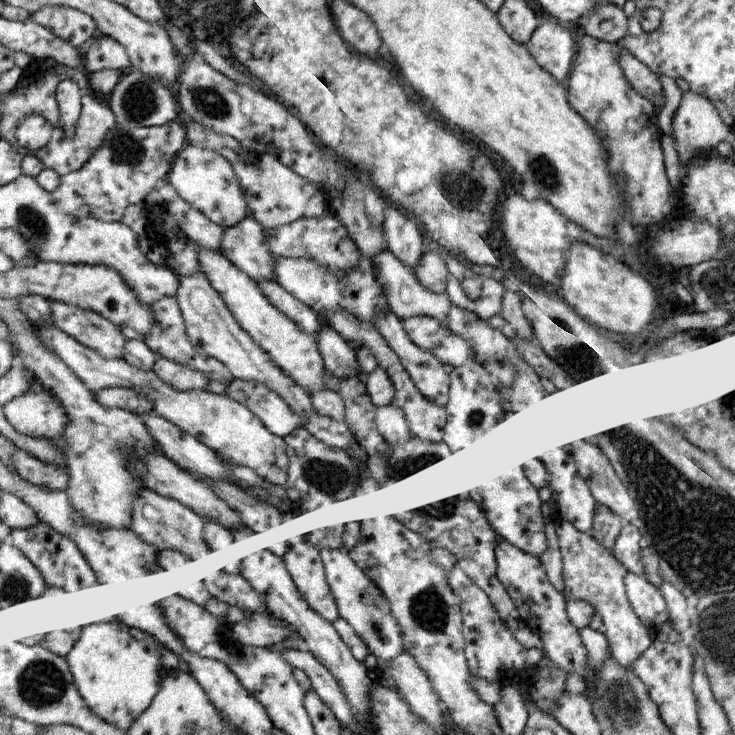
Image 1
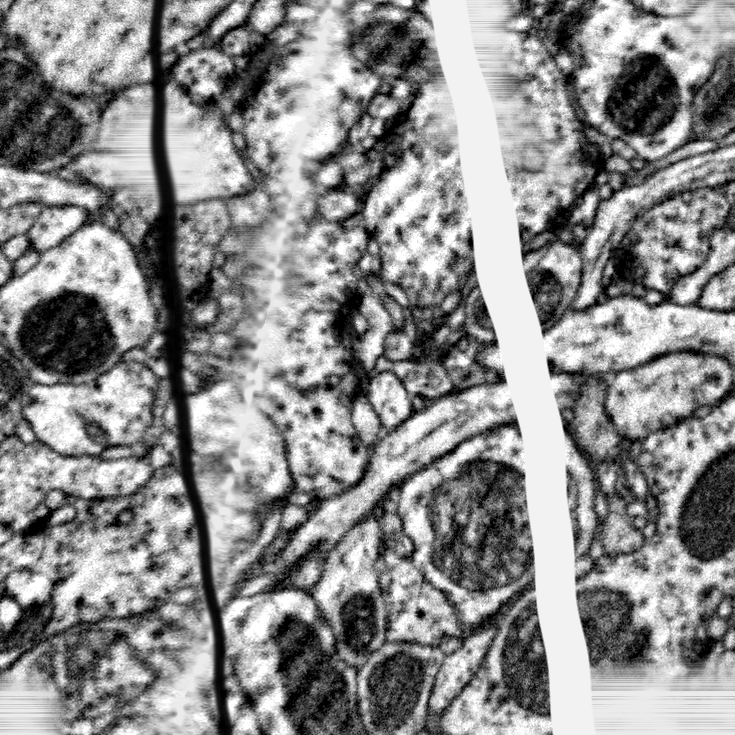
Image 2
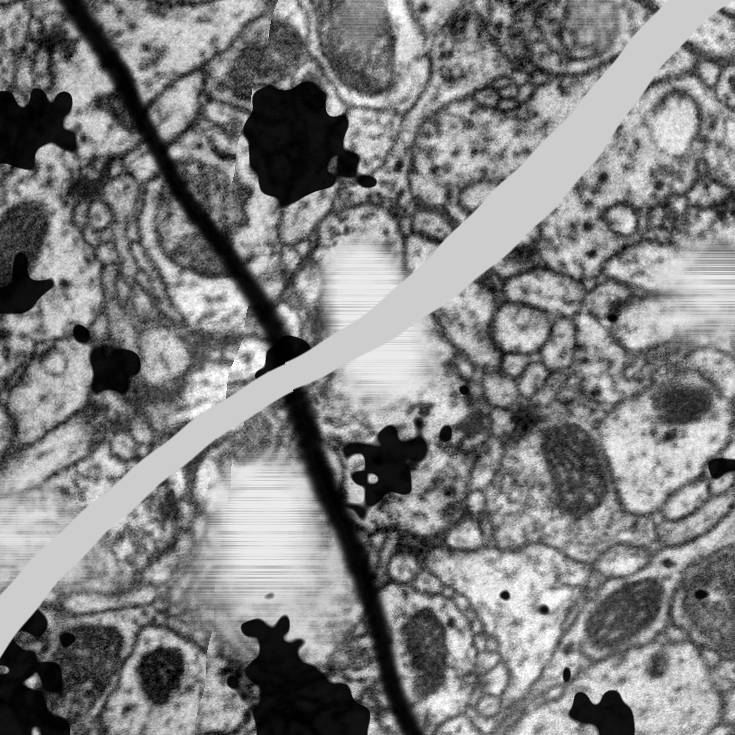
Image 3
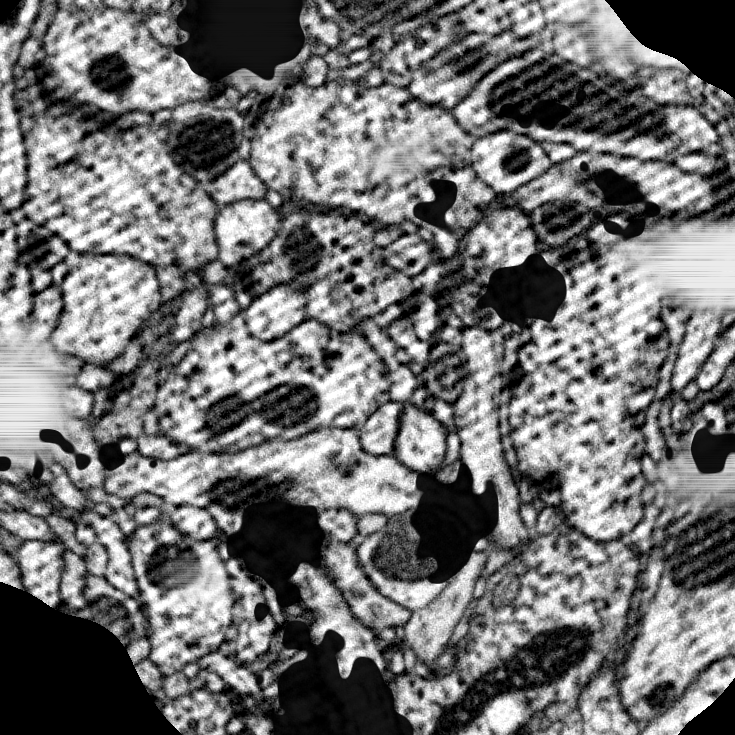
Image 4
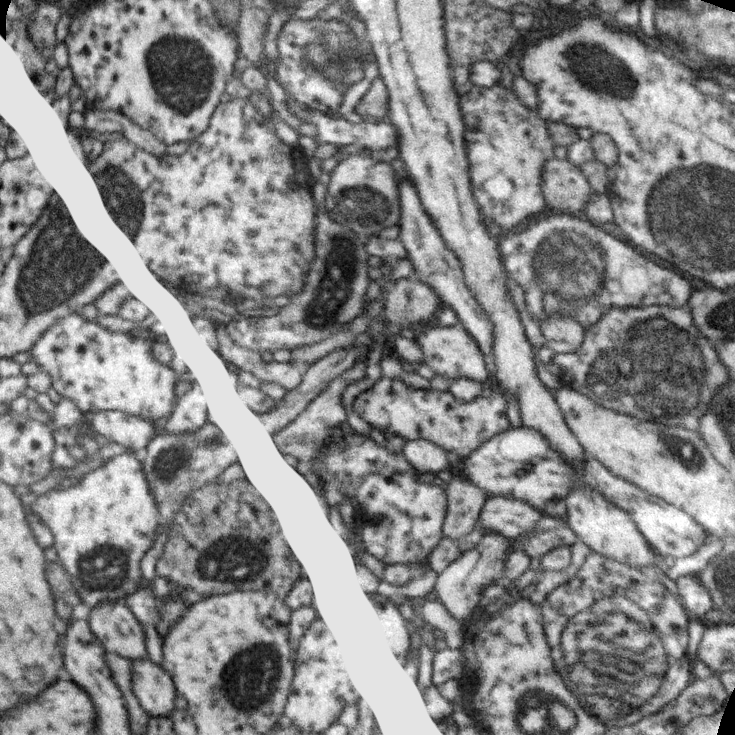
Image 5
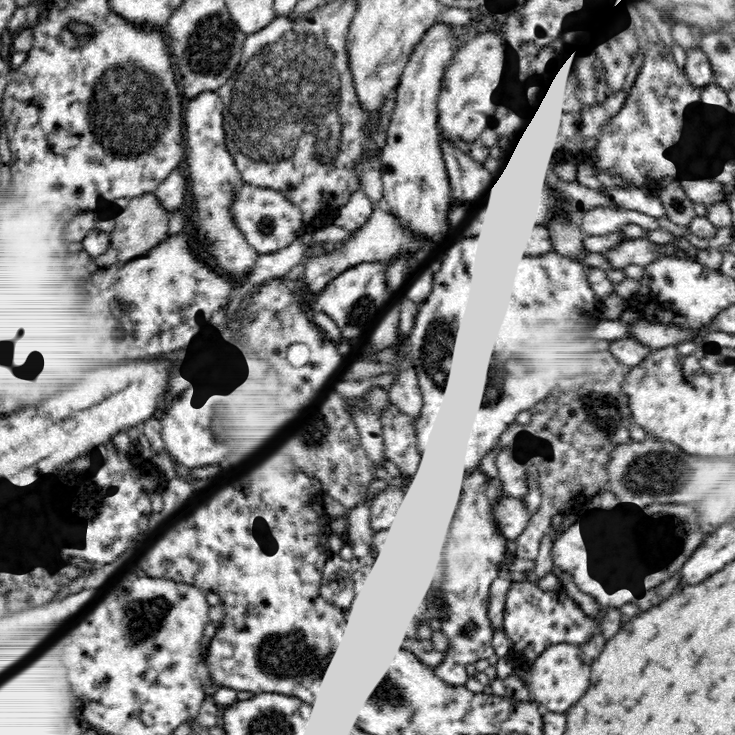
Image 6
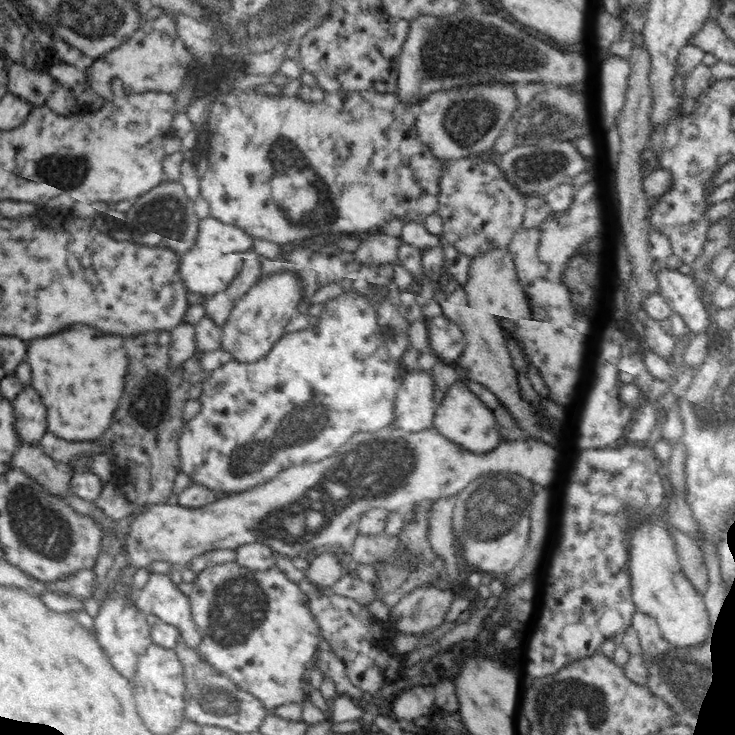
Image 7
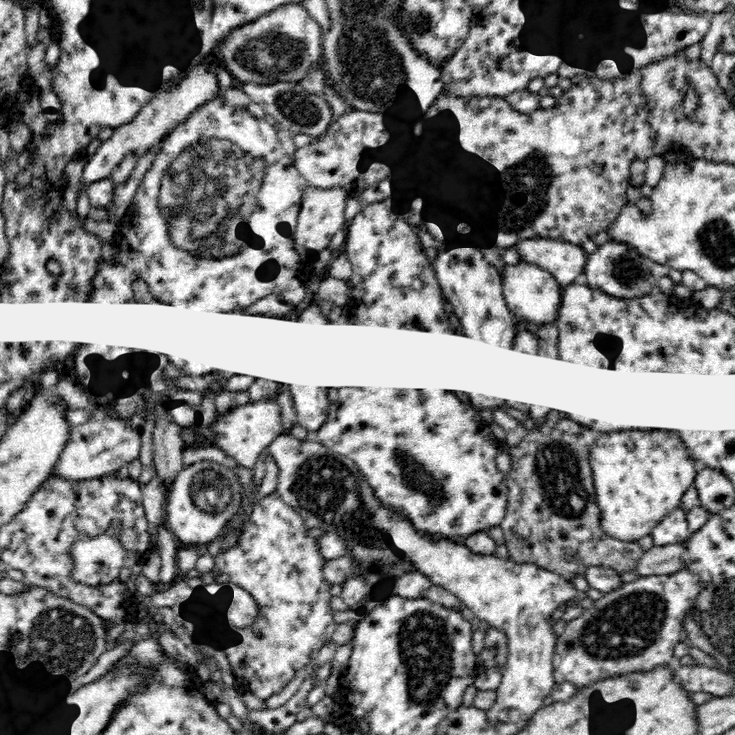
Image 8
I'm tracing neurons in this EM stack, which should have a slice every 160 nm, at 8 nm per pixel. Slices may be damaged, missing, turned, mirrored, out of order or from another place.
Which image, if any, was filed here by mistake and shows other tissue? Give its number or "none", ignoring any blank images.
1

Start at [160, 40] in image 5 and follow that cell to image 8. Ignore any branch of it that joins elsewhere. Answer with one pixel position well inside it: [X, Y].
[176, 706]

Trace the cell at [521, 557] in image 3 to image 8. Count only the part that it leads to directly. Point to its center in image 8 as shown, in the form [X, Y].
[327, 488]

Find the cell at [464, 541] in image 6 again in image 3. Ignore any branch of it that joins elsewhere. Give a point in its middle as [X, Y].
[413, 664]

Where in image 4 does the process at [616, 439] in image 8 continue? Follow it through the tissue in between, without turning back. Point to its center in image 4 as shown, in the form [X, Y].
[106, 298]

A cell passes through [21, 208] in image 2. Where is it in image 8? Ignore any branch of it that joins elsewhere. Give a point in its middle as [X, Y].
[659, 561]

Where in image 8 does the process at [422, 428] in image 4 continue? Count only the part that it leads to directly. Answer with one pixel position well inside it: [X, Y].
[244, 433]

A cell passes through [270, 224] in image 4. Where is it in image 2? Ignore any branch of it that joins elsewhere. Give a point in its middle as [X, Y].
[205, 420]

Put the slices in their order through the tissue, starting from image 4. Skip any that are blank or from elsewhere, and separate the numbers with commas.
4, 7, 8, 3, 2, 5, 6

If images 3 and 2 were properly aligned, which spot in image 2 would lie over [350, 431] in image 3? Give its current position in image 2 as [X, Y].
[347, 307]

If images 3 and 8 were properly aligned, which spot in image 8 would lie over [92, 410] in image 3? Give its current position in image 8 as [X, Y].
[94, 437]

